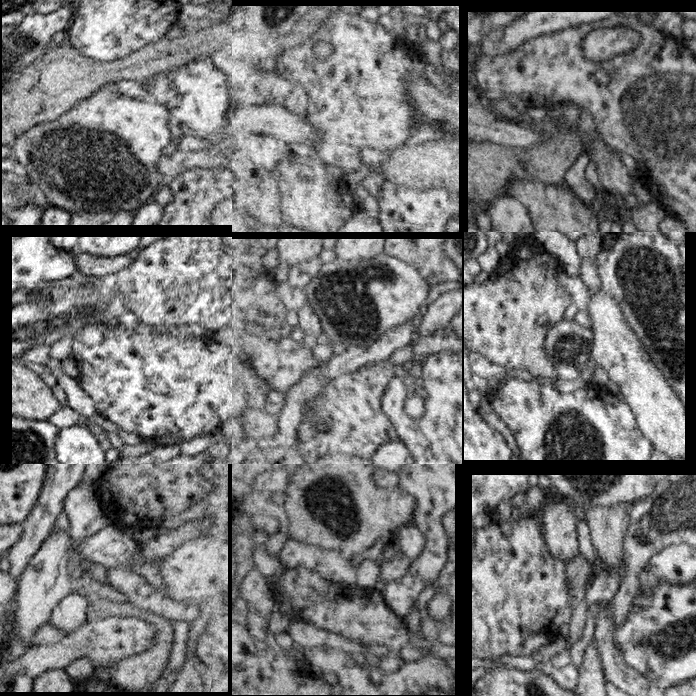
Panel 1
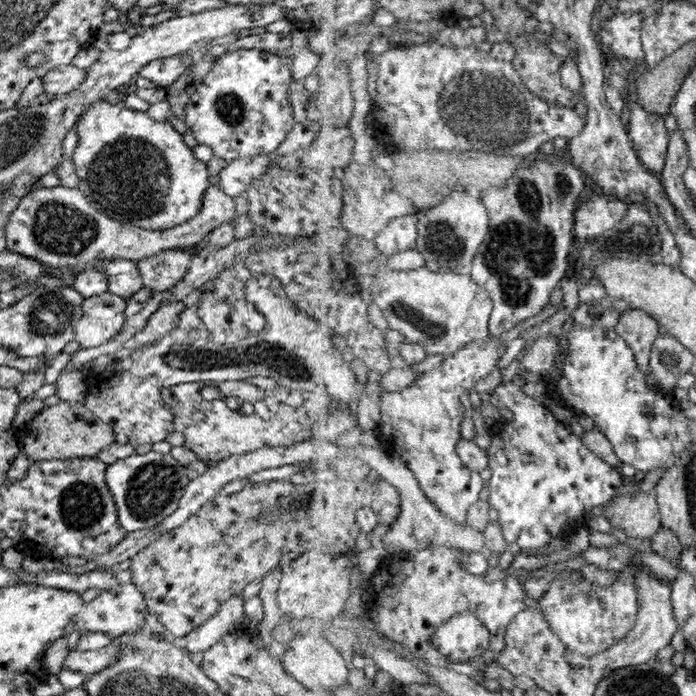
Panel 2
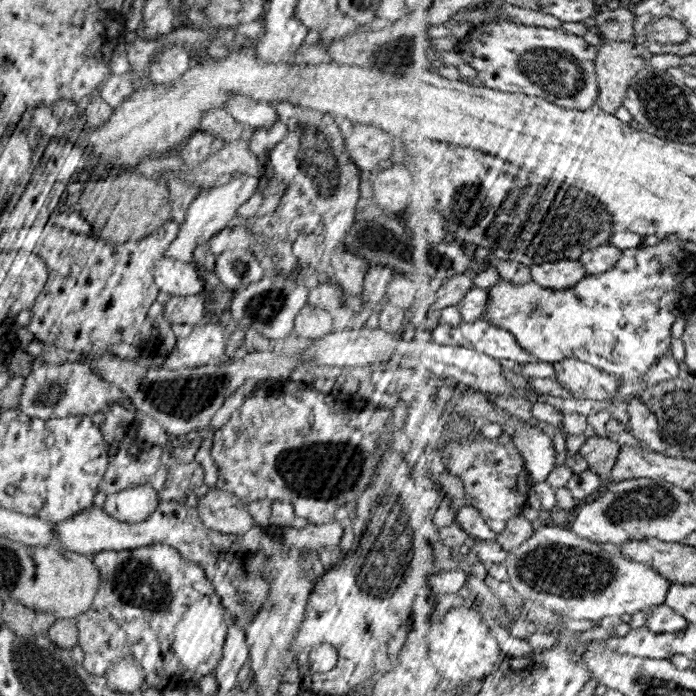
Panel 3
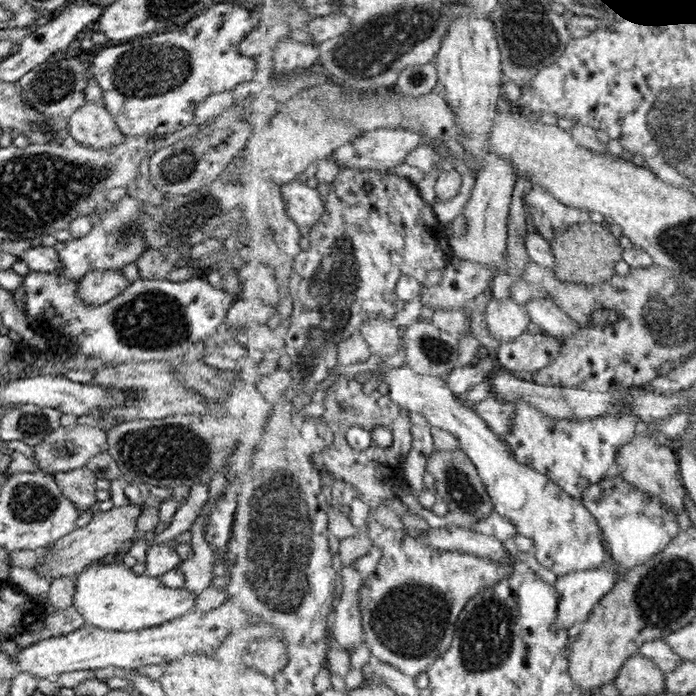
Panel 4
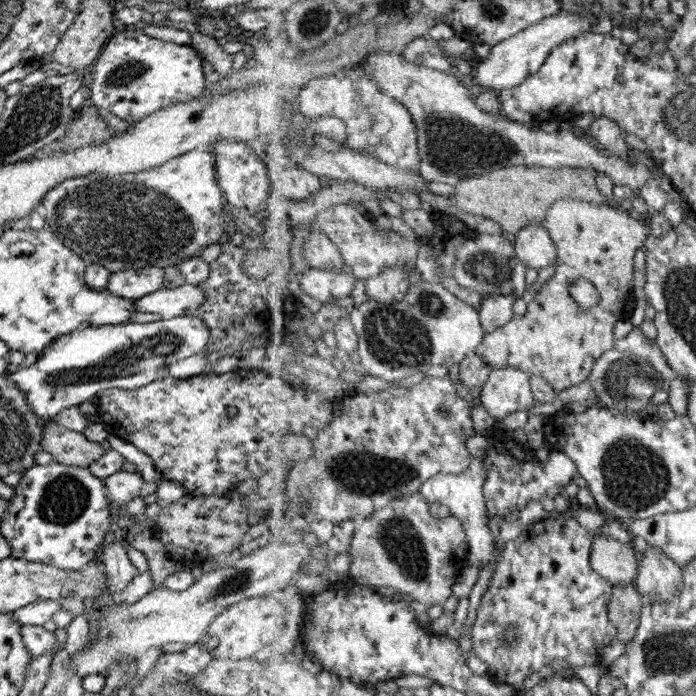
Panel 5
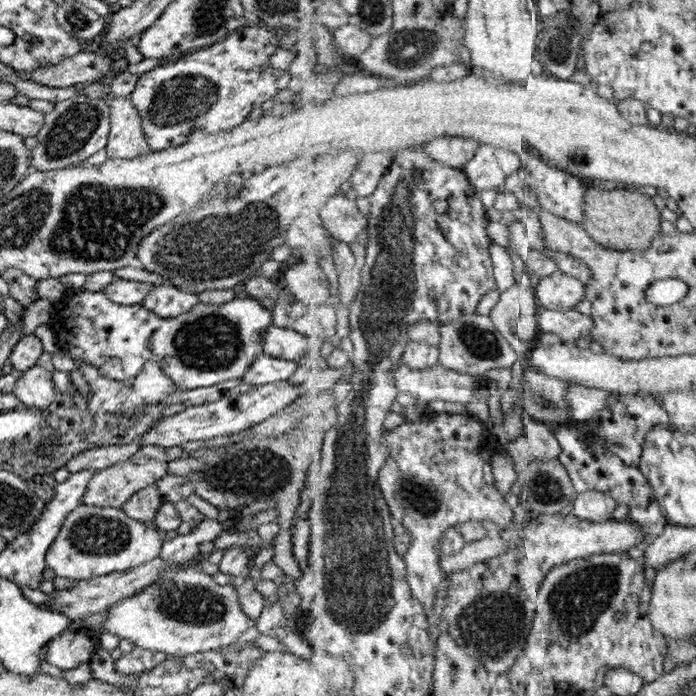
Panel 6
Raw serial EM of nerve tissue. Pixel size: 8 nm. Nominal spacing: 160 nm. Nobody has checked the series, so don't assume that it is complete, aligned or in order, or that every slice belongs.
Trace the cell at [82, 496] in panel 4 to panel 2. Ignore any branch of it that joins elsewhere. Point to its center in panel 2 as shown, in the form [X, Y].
[66, 430]

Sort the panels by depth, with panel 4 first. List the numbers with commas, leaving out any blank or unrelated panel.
4, 6, 3, 5, 1, 2

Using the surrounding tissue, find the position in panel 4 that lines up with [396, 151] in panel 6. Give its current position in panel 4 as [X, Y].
[349, 142]

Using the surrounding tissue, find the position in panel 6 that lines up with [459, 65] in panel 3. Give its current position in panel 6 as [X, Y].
[267, 95]

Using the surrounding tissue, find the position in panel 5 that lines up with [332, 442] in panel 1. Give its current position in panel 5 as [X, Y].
[379, 470]

